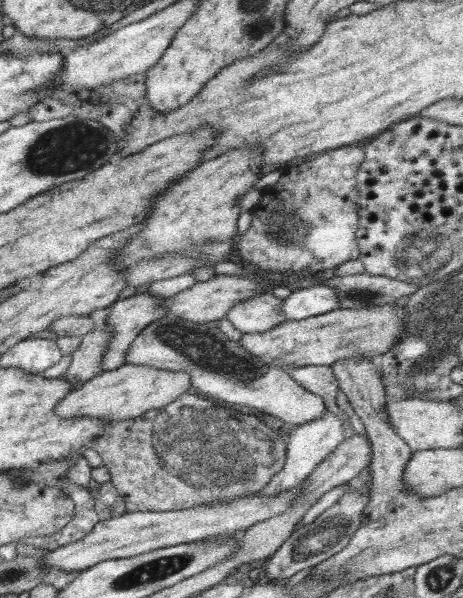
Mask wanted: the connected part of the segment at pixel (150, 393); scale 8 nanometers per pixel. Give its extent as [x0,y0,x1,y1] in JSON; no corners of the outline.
[54,364,192,428]

